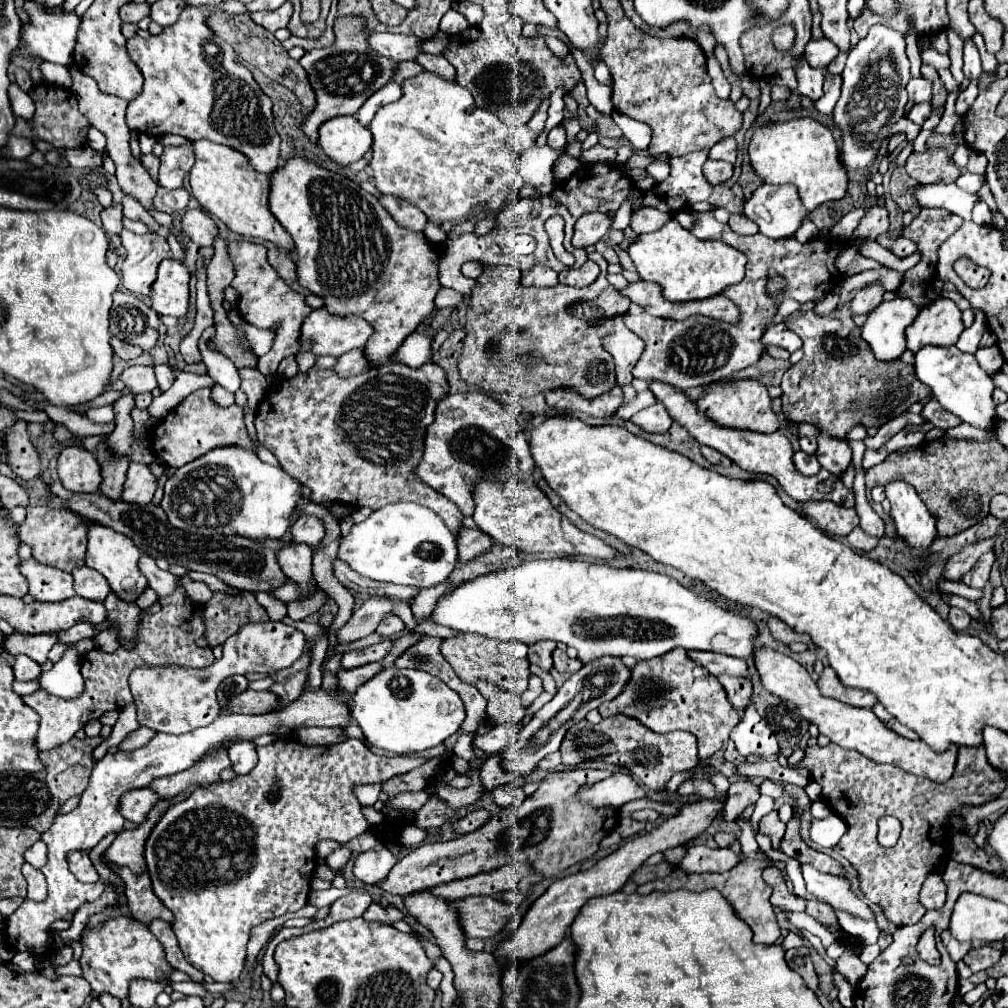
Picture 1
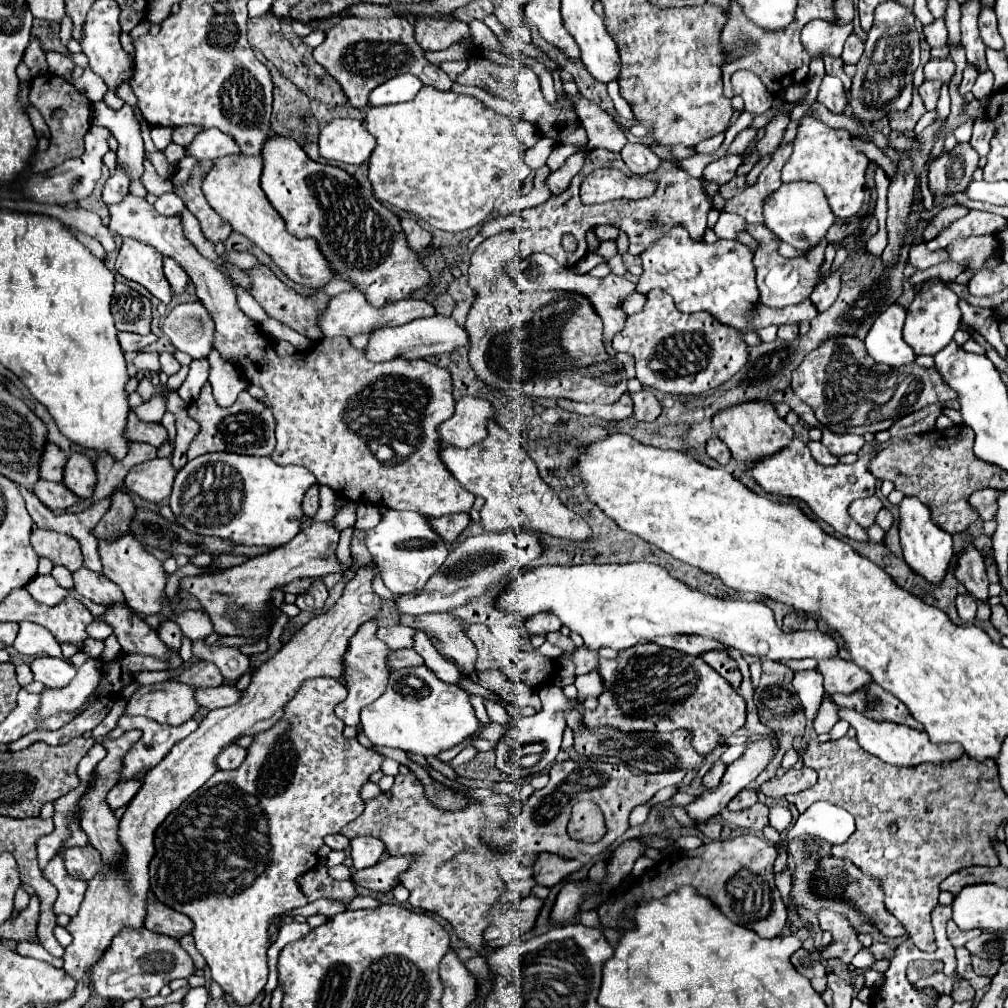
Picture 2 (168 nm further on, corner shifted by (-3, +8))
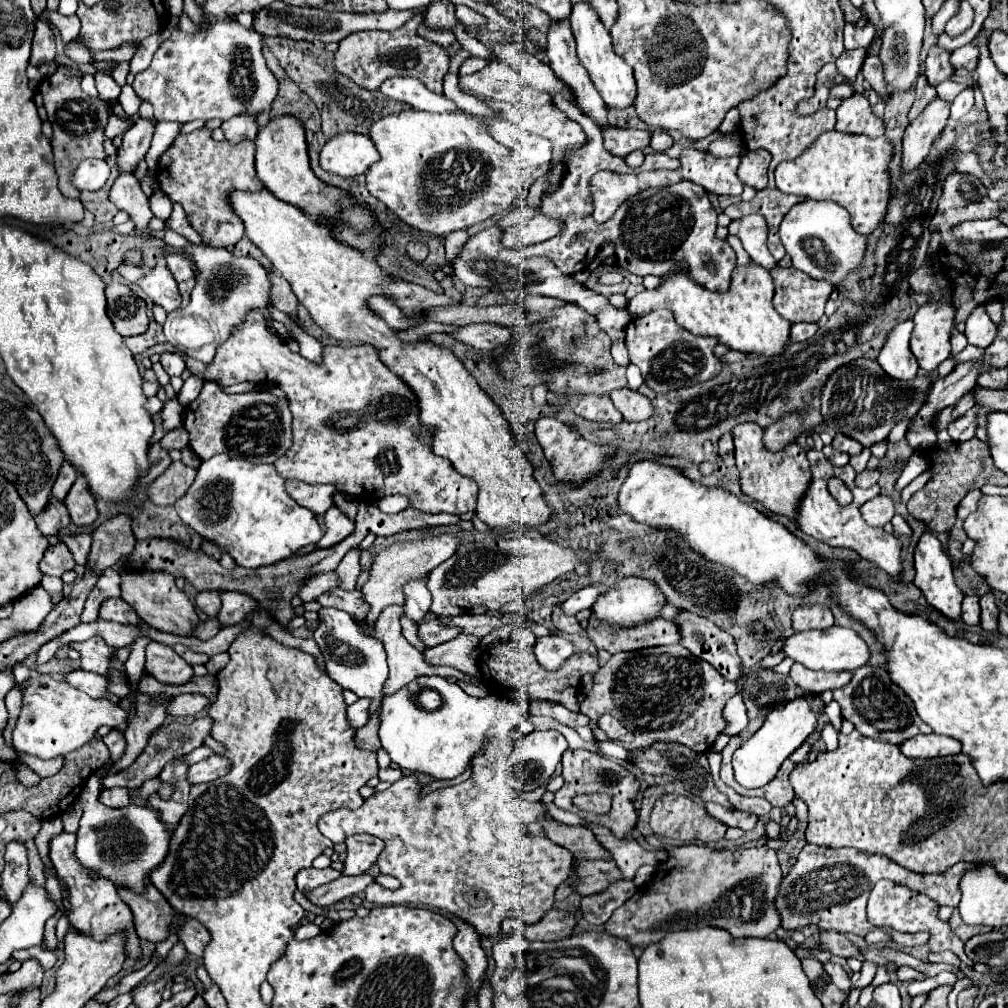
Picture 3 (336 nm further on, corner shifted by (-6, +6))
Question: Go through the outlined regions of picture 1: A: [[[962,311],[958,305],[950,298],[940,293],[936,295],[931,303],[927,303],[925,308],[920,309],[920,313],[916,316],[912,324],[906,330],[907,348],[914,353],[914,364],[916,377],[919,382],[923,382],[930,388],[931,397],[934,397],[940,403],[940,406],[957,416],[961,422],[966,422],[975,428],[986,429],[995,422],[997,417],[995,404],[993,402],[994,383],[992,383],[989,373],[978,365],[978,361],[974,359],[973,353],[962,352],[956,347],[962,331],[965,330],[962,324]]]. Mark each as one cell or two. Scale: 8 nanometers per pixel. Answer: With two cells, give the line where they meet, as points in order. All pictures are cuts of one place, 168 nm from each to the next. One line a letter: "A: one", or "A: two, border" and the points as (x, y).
A: two, border (954, 345), (939, 346), (926, 344), (922, 345), (915, 353)

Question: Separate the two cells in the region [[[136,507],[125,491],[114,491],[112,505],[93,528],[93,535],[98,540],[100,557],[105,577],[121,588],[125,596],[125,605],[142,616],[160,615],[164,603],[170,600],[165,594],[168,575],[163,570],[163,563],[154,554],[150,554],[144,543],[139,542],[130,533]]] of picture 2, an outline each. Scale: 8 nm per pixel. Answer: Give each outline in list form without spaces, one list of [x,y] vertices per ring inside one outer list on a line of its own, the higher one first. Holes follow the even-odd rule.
[[[114,491],[112,505],[93,528],[96,540],[107,544],[130,533],[136,507],[125,491]]]
[[[132,533],[107,544],[98,541],[98,546],[104,575],[110,582],[121,588],[125,596],[125,605],[142,616],[160,615],[164,603],[170,600],[165,594],[168,575],[163,570],[161,560],[158,560],[154,554],[150,554],[144,548],[144,543],[134,538]]]

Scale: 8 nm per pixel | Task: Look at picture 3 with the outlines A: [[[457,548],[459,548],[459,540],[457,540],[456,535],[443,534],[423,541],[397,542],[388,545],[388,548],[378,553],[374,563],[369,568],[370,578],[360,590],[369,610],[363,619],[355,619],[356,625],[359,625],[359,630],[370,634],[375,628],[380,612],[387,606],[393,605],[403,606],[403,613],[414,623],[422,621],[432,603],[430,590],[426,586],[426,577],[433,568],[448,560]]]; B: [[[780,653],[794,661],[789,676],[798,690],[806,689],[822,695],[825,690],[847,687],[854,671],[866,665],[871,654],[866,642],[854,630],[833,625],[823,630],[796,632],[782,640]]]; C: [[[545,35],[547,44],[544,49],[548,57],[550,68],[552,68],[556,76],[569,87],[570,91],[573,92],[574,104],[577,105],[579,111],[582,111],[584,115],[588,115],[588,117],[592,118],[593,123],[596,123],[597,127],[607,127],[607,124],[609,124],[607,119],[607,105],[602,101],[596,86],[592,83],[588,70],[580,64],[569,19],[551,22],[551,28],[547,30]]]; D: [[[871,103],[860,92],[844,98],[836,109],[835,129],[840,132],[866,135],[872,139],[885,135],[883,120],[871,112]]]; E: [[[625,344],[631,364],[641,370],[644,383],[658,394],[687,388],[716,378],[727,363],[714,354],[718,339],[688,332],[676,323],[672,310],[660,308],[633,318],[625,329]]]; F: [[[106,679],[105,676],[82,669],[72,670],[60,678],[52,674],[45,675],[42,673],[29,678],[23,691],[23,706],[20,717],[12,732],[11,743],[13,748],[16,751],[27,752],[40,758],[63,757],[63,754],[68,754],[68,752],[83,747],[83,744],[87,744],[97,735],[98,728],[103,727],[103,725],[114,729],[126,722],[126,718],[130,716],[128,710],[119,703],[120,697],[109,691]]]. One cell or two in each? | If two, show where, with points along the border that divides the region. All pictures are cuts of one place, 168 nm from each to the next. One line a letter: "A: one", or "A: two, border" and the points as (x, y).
A: two, border (425, 577), (411, 577), (405, 583), (402, 587), (403, 605)
B: two, border (794, 663), (799, 662), (810, 669), (817, 670), (849, 669), (853, 671)
C: one
D: one
E: one
F: two, border (62, 677), (64, 681), (73, 687), (93, 697), (105, 694), (113, 702), (118, 703)

